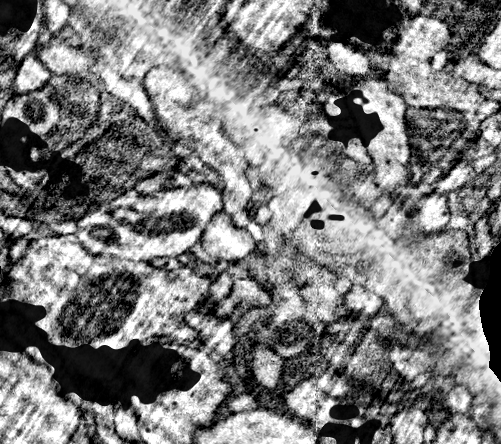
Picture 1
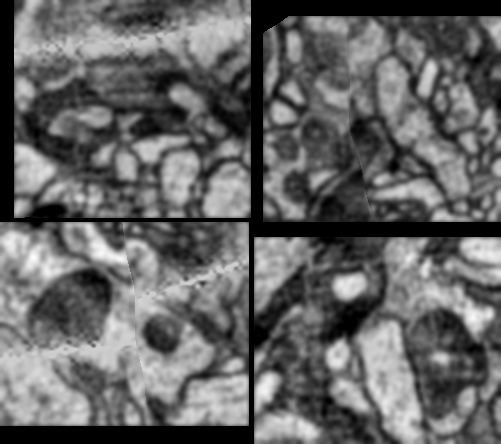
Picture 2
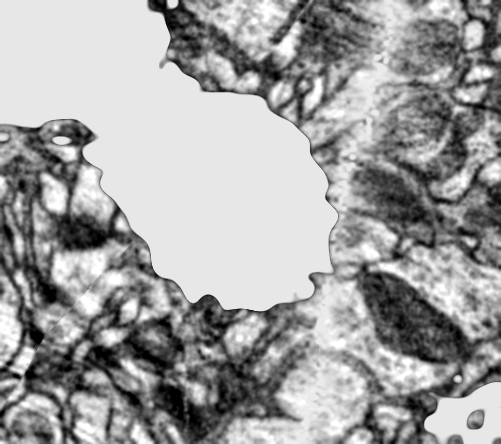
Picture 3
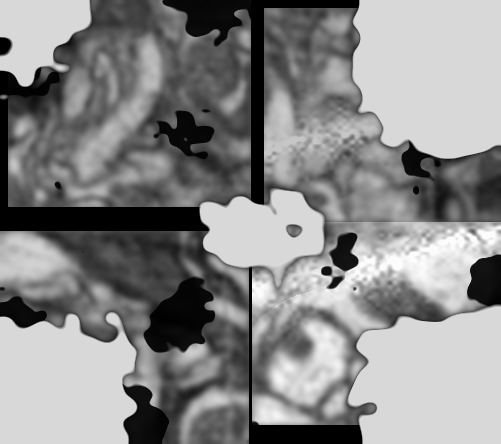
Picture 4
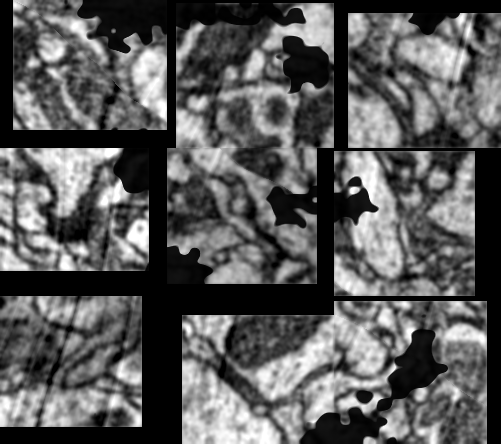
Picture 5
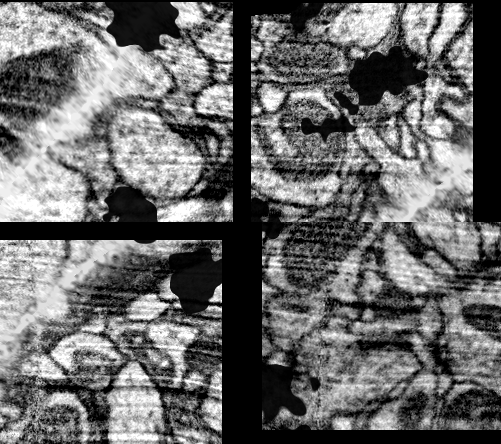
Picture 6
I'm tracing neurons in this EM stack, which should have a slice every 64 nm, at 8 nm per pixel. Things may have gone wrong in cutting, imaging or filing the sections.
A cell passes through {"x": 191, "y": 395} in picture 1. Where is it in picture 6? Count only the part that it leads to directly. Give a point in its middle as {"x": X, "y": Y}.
{"x": 155, "y": 155}

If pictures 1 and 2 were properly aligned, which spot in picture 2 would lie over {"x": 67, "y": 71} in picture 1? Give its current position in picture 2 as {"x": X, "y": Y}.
{"x": 310, "y": 107}

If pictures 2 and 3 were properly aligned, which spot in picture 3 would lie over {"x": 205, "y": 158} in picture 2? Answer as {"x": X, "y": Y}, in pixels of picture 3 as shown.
{"x": 62, "y": 395}

